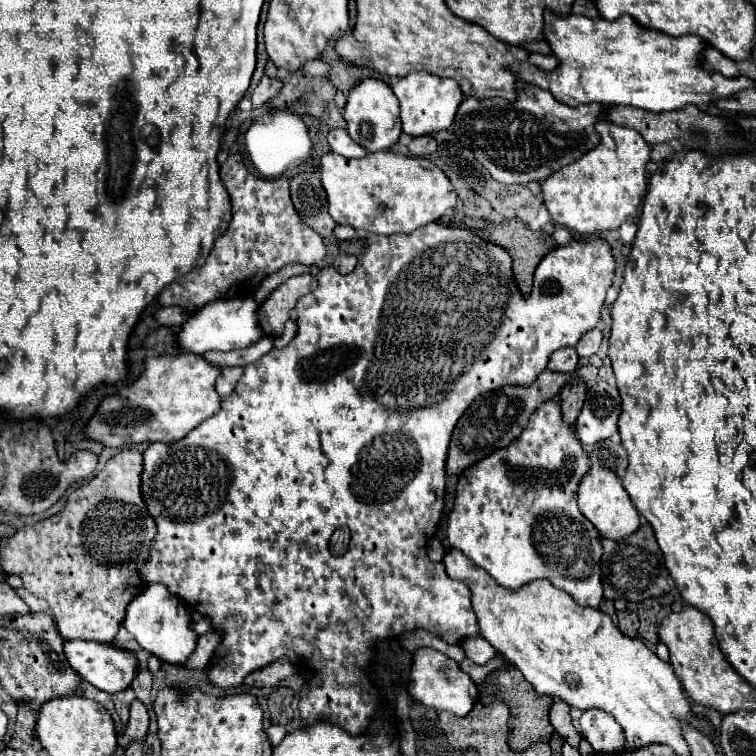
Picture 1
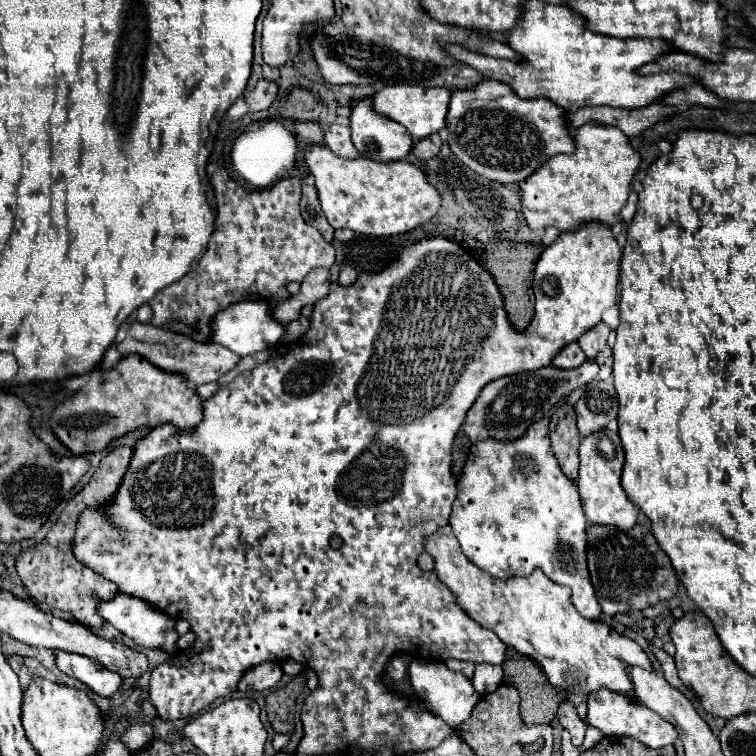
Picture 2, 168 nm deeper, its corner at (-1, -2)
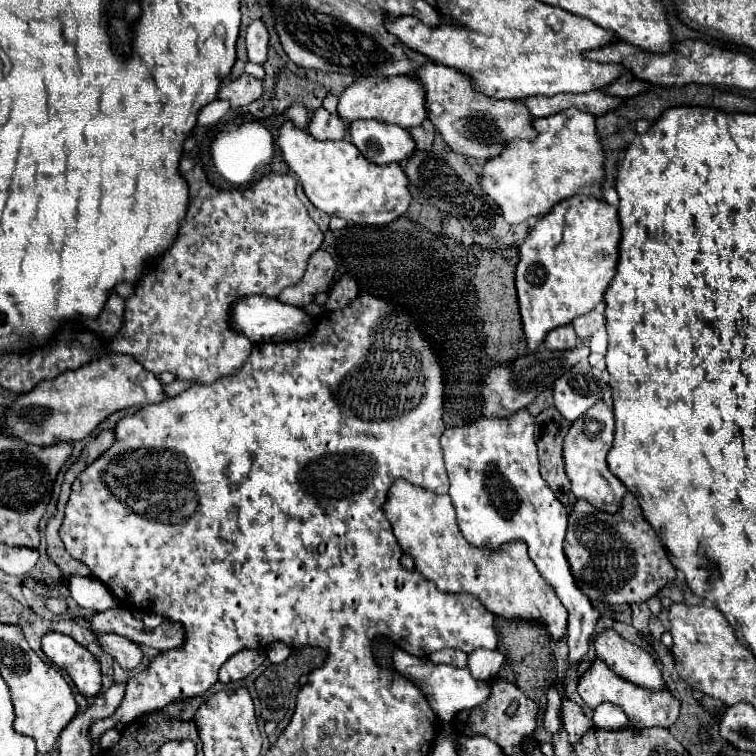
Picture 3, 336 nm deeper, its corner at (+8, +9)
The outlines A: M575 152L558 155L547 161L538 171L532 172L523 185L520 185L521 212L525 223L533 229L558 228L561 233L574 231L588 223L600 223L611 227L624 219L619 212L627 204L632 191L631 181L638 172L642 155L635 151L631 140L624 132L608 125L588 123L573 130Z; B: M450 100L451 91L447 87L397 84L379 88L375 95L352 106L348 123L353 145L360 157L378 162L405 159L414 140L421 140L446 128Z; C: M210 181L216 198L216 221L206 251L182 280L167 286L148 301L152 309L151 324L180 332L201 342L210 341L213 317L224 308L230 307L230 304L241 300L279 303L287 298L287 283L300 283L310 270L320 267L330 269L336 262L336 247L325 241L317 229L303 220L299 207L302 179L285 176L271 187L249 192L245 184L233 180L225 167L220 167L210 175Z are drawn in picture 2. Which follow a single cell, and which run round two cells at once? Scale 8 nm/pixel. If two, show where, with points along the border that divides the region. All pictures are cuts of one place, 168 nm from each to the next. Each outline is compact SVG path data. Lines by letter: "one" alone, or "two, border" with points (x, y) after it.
A: one
B: two, border (372, 97), (371, 105), (380, 113), (400, 123), (413, 140)
C: one

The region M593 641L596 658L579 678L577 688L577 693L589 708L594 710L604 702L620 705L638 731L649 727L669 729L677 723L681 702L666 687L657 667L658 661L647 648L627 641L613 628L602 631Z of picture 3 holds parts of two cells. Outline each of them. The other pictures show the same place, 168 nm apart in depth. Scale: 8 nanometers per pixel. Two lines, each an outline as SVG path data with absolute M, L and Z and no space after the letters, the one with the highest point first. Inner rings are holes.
M613 628L602 631L593 641L595 657L604 661L620 677L652 690L666 687L657 667L658 661L647 648L627 641Z
M597 658L592 662L588 671L579 678L577 693L583 702L593 710L604 702L620 705L638 731L649 727L669 729L670 726L677 723L678 716L680 716L681 702L678 702L667 687L652 690L646 686L635 685L614 673L604 661Z

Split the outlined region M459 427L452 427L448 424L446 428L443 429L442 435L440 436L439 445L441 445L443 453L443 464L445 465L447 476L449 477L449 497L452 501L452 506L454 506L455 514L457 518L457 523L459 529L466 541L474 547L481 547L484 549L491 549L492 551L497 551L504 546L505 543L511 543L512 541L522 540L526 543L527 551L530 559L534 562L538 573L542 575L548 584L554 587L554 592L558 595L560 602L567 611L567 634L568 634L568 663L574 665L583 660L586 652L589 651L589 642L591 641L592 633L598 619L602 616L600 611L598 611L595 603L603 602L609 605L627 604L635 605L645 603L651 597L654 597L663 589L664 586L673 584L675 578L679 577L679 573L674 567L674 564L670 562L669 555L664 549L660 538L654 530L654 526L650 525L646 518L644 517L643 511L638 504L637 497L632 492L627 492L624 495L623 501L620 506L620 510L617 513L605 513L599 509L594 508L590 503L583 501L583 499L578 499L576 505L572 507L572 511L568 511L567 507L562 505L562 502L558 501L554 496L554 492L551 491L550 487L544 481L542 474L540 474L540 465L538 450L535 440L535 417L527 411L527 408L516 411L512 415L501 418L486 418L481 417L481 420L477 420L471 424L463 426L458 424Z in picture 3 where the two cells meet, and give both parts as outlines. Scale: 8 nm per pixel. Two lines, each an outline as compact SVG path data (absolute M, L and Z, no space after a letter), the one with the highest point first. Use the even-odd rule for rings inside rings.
M527 408L501 418L481 417L471 424L452 427L448 424L440 436L439 445L443 453L443 464L449 477L449 497L454 506L459 529L466 541L474 547L497 551L505 543L522 540L526 543L530 559L538 573L554 587L560 602L567 611L568 663L574 665L583 660L589 651L589 642L598 619L602 616L594 602L575 585L564 553L564 540L568 527L567 507L554 496L554 492L540 474L538 450L535 440L535 417Z
M632 492L624 495L617 513L605 513L578 499L568 514L563 547L575 585L590 602L603 602L608 606L645 603L679 577L654 526L646 521Z

